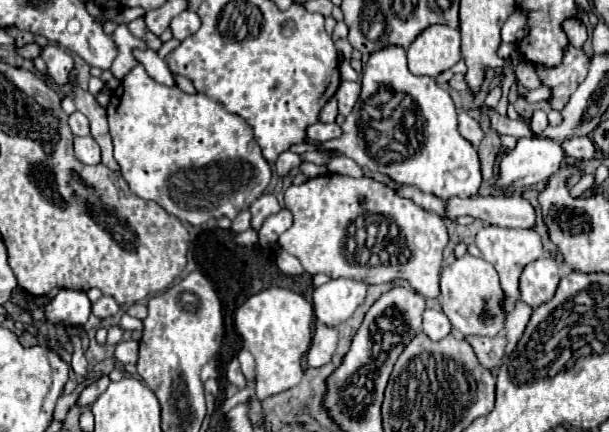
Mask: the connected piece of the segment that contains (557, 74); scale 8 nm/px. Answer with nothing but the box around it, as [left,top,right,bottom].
[537,44,589,110]

